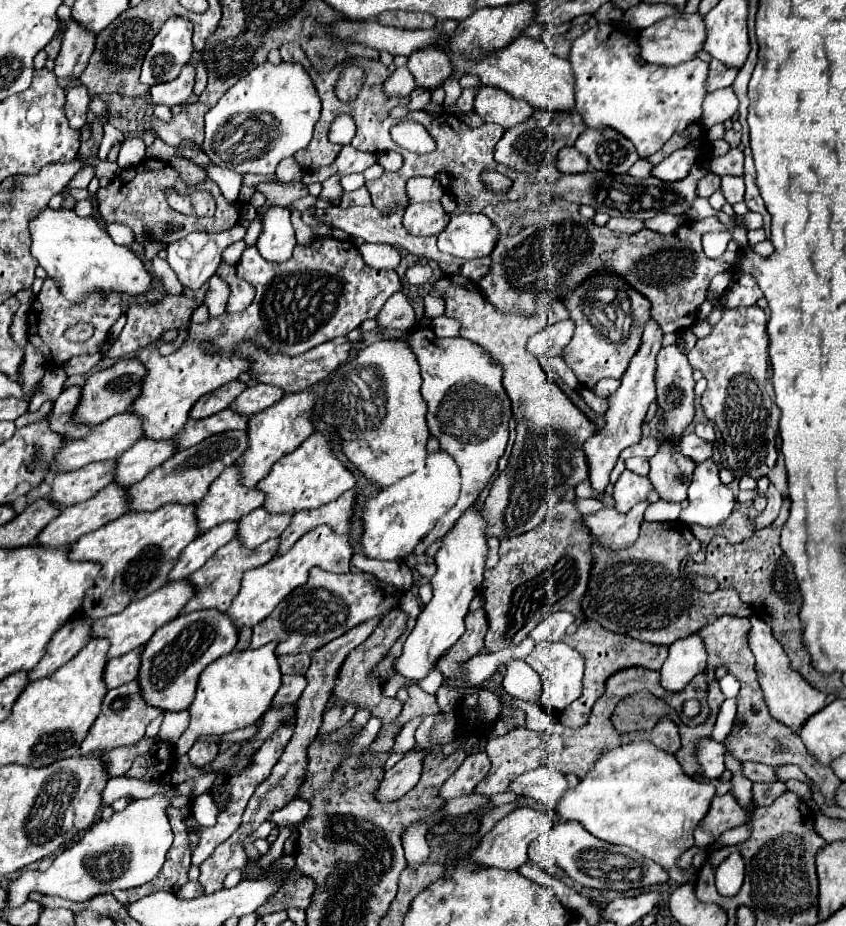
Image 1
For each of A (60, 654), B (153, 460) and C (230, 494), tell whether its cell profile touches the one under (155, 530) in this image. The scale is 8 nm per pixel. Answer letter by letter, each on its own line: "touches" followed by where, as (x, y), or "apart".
A: touches (82, 619)
B: apart
C: touches (195, 519)

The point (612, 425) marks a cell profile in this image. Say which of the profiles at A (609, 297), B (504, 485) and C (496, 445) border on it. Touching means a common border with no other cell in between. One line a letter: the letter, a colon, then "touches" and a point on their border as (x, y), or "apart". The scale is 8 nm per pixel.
A: touches (637, 350)
B: touches (585, 454)
C: apart

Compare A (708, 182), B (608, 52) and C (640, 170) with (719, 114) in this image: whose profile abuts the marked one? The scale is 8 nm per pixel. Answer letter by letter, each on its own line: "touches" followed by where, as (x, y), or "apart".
A: apart
B: touches (701, 107)
C: apart

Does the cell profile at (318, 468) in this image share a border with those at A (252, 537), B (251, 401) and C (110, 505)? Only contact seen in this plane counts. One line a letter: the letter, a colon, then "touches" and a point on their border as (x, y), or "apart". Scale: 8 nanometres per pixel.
A: touches (275, 514)
B: apart
C: apart

